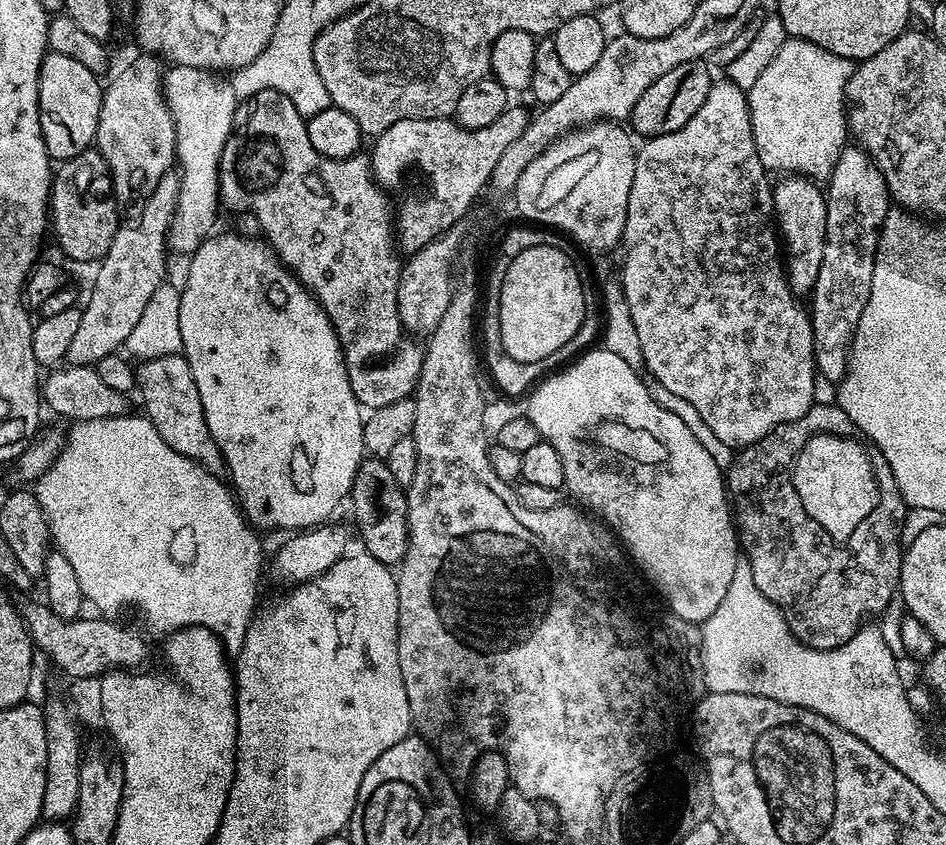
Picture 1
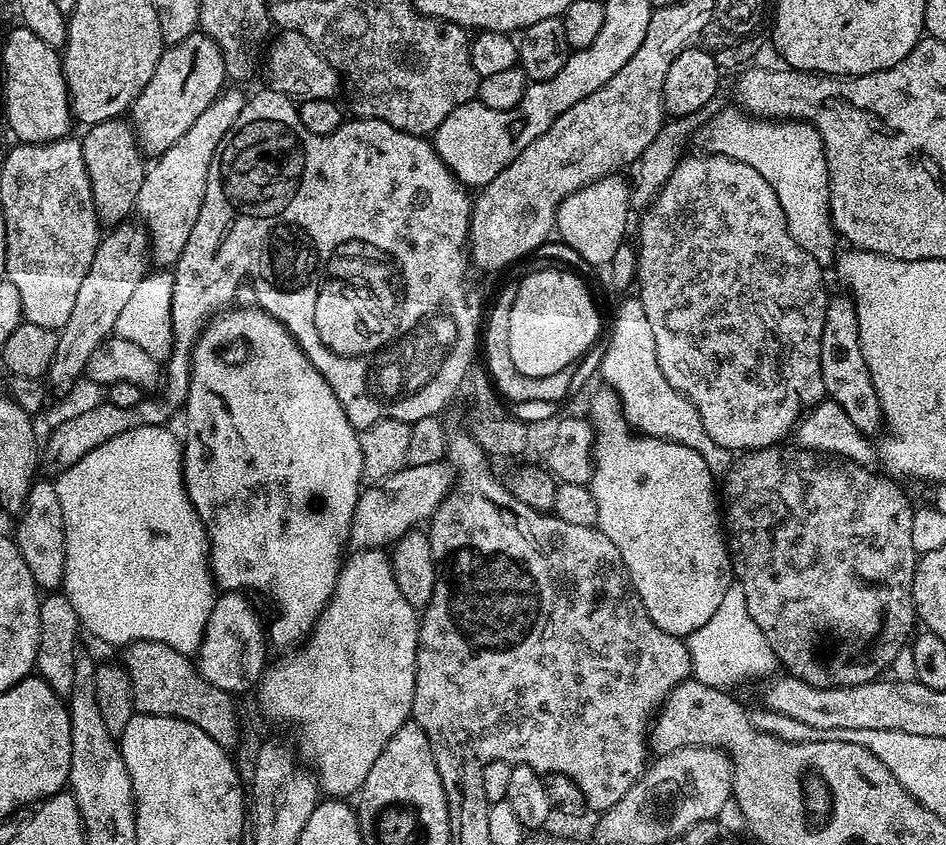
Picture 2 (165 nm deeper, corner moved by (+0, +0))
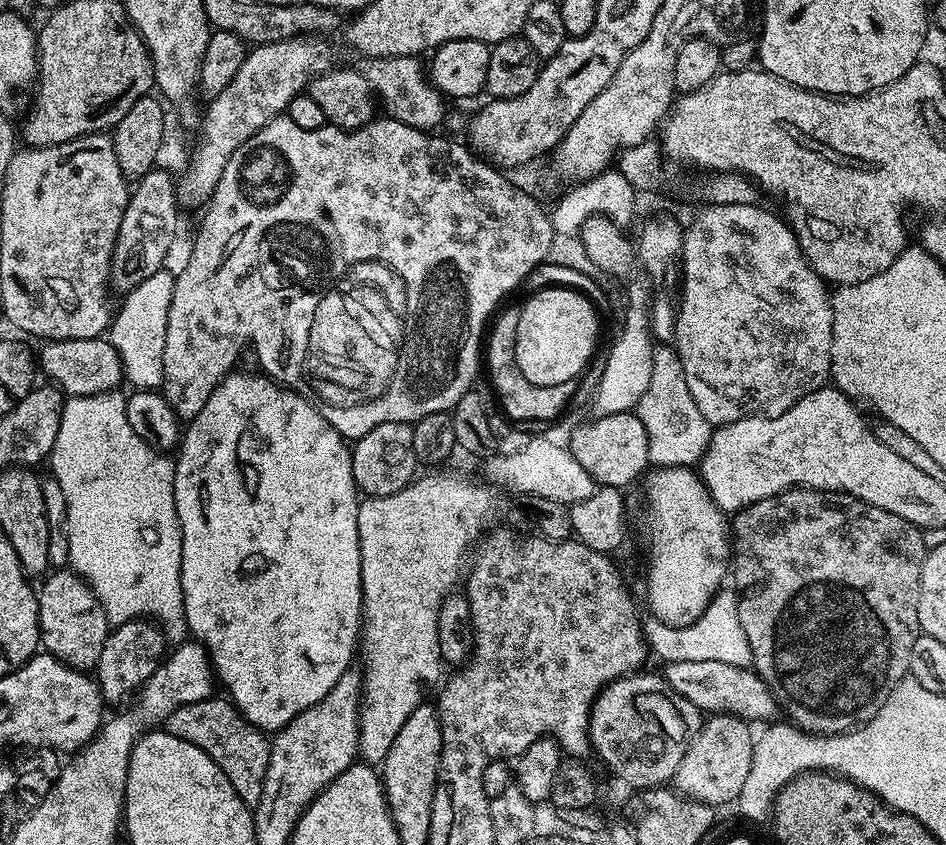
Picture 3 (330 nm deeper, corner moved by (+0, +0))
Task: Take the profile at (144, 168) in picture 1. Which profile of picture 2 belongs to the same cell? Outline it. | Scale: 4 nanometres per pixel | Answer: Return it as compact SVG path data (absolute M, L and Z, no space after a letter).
M191 32L182 42L165 47L158 66L154 66L150 82L146 82L130 109L130 123L141 152L158 158L170 150L170 146L174 146L174 142L178 142L178 138L198 122L202 110L206 110L206 106L220 95L225 84L222 54L203 32Z

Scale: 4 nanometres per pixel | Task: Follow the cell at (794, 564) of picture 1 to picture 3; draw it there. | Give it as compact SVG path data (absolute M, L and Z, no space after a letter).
M790 488L779 492L777 496L766 498L748 508L735 513L730 524L730 532L734 539L730 544L730 580L733 580L734 591L739 597L737 602L738 622L746 632L752 651L752 661L756 673L768 683L768 688L776 696L777 705L782 709L789 721L804 732L813 732L815 736L839 736L842 732L850 732L853 728L865 724L890 698L894 686L902 682L910 672L910 654L914 650L916 637L921 635L918 622L918 594L922 566L926 555L924 548L925 533L915 528L906 518L898 518L898 514L890 514L890 510L882 510L878 506L864 504L852 496L837 495L837 506L846 511L844 517L856 517L856 528L808 528L808 504L812 500L820 500L824 495L812 496L815 488Z

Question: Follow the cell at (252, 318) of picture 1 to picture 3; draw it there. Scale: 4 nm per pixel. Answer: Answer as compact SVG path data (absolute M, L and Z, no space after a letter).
M233 370L229 372L224 377L223 382L216 387L214 394L210 394L210 398L206 398L206 406L202 406L202 410L198 410L198 414L193 420L187 421L186 427L182 432L182 439L178 445L180 457L175 457L174 460L176 466L176 473L174 474L174 506L178 514L180 537L182 538L182 570L180 571L180 577L182 578L182 594L184 595L184 623L187 631L199 643L203 644L205 650L208 651L208 659L212 662L215 679L219 683L221 680L224 683L225 690L228 691L225 692L227 699L235 704L236 709L244 715L244 719L248 723L253 724L255 728L260 729L265 734L275 734L281 728L286 727L298 714L302 714L310 706L322 702L322 698L326 698L326 694L330 694L330 690L334 690L334 682L338 682L338 678L342 678L342 674L347 668L353 667L354 660L352 660L352 655L355 652L357 655L358 641L362 636L362 609L364 607L362 574L360 573L360 539L358 538L358 510L360 509L360 500L358 499L356 479L352 473L352 453L349 445L336 432L334 426L323 419L320 408L307 395L286 390L284 385L277 384L276 381L266 375L257 374L255 371L253 371L254 373L240 371Z

